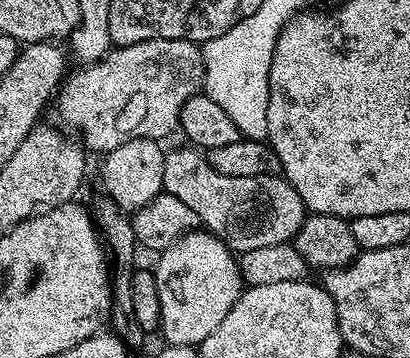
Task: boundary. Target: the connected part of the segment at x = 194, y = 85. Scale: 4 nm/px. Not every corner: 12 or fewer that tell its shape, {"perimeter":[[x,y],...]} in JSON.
{"perimeter":[[158,37],[64,80],[58,124],[106,155],[178,130],[203,51]]}

